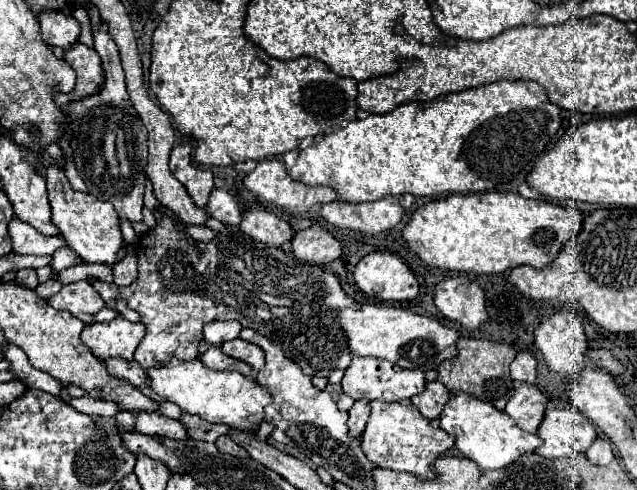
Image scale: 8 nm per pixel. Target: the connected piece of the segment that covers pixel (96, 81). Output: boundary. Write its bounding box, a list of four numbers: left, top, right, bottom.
[56,43,104,107]

